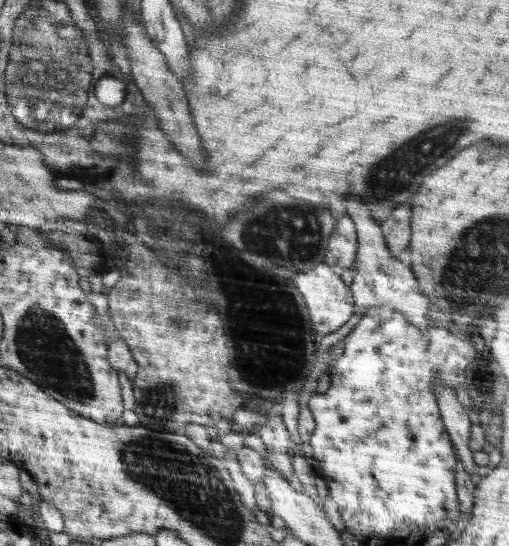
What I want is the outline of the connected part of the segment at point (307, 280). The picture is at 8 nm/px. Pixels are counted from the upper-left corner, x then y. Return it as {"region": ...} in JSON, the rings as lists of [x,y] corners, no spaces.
{"region":[[[325,262],[294,276],[294,287],[305,300],[313,330],[322,337],[337,332],[352,318],[354,303],[351,287],[346,286]]]}

